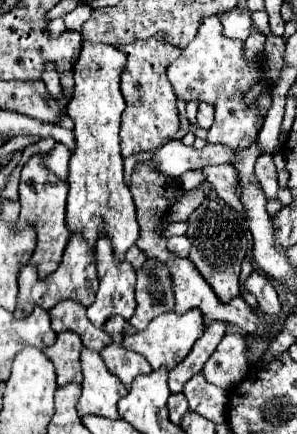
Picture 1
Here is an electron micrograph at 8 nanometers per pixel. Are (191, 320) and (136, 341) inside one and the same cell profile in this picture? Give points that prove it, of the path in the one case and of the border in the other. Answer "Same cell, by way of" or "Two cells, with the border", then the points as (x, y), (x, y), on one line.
Same cell, by way of (176, 343), (145, 348)

